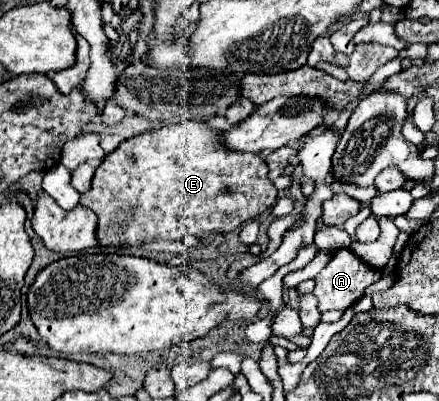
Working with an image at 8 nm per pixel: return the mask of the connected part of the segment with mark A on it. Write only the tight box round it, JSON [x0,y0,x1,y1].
[313,249,381,313]

